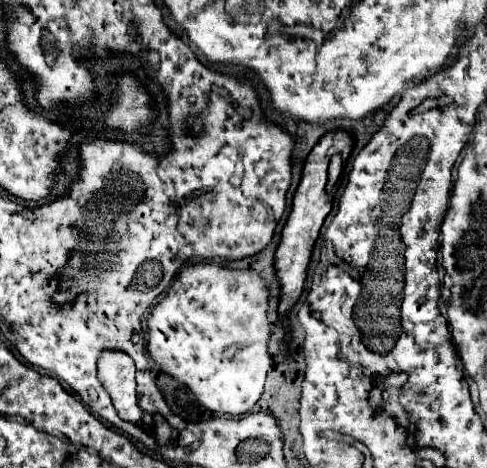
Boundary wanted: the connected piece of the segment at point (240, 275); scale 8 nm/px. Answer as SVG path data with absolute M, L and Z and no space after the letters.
M209 261L202 263L189 265L179 272L166 298L148 316L148 352L162 372L184 382L208 410L244 416L260 400L267 373L273 366L266 346L270 338L266 320L268 290L252 270L222 268Z

